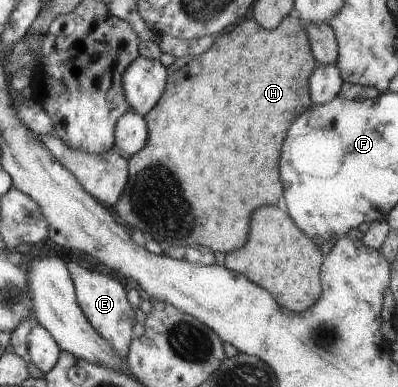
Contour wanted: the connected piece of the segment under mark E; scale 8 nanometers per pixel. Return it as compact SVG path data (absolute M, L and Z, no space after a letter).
M74 260L65 262L68 274L74 285L75 298L84 318L96 330L98 336L116 352L116 356L124 358L132 340L131 328L135 323L134 309L130 306L124 288L112 276L82 268Z

